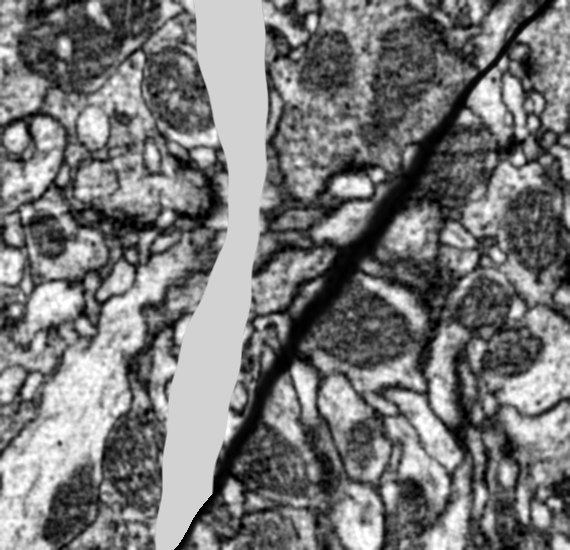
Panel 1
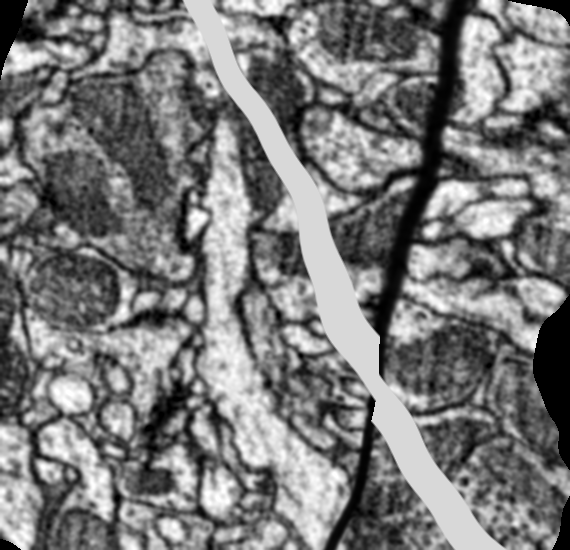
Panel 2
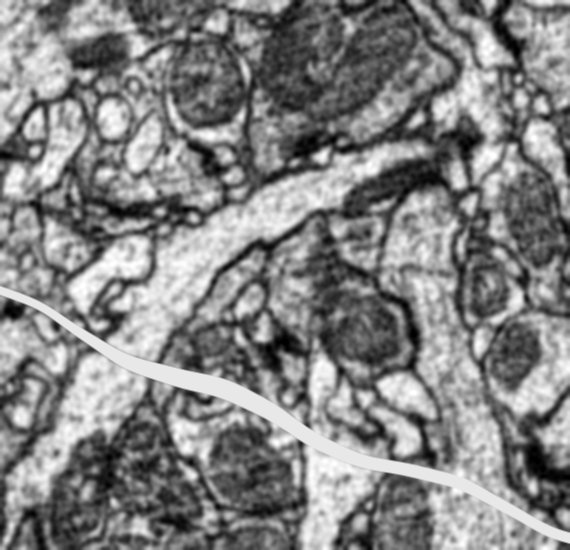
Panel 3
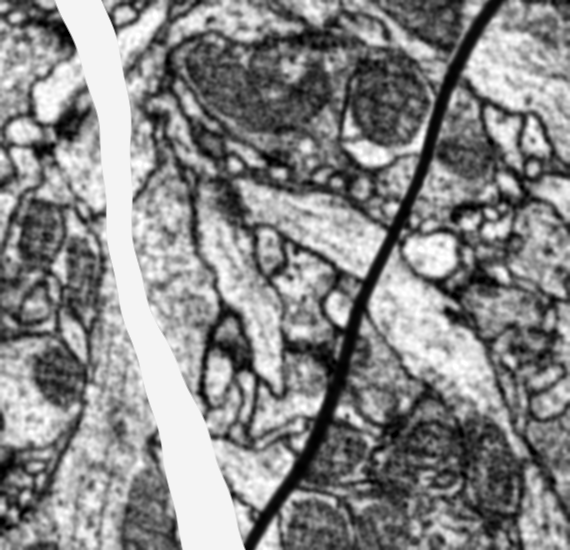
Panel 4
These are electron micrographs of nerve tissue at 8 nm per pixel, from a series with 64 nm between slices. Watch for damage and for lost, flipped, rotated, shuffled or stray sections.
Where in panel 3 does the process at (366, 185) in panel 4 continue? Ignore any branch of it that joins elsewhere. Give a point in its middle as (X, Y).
(236, 174)

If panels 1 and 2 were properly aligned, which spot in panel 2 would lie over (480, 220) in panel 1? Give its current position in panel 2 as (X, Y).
(339, 80)

